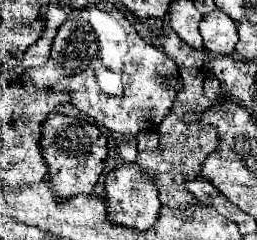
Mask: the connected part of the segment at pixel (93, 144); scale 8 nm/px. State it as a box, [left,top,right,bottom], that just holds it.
[43,114,107,198]

